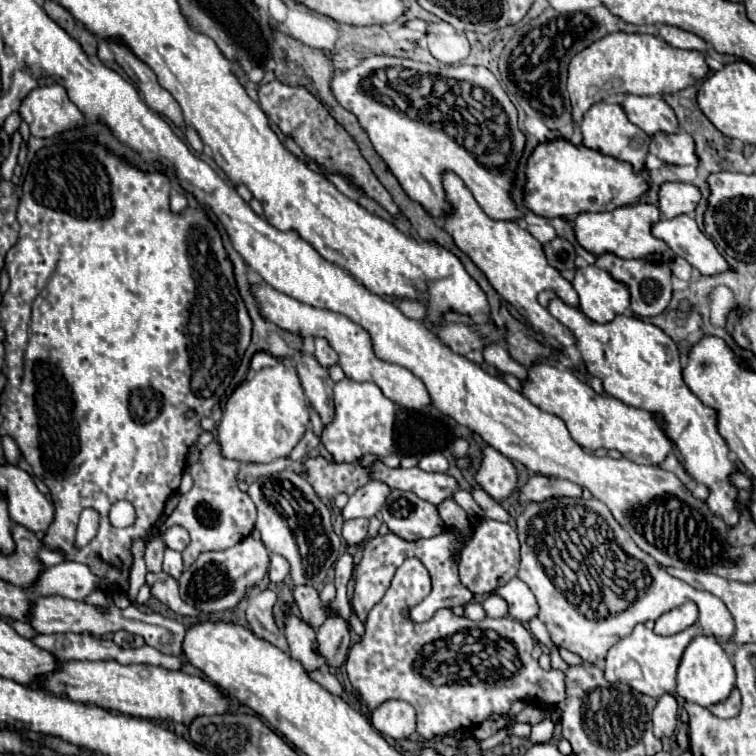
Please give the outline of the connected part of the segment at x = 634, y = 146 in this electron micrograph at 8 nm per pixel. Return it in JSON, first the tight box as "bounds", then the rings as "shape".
{"bounds":[580,103,650,173],"shape":[[[596,103],[592,105],[586,113],[584,113],[584,119],[580,123],[580,129],[582,129],[582,143],[590,149],[596,149],[600,151],[602,155],[610,155],[610,157],[616,157],[618,161],[626,161],[632,165],[632,169],[636,169],[636,173],[640,173],[644,169],[644,159],[648,155],[648,143],[650,143],[650,137],[640,129],[636,127],[634,123],[628,121],[622,105],[614,103],[614,105],[608,105],[608,103]]]}

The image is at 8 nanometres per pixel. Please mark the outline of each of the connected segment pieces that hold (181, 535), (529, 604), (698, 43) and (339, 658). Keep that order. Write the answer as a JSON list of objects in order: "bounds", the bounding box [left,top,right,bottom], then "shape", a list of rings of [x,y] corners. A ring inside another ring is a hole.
[{"bounds":[164,527,190,551],"shape":[[[172,527],[164,533],[164,543],[166,543],[168,549],[184,551],[188,547],[188,541],[190,541],[190,535],[184,527]]]},{"bounds":[494,579,538,623],"shape":[[[512,579],[506,585],[494,589],[494,595],[502,597],[508,603],[508,615],[522,623],[528,623],[538,613],[538,605],[532,591],[520,579]]]},{"bounds":[660,25,706,51],"shape":[[[662,25],[660,27],[660,37],[670,43],[672,47],[678,47],[678,49],[696,49],[696,51],[706,51],[706,43],[694,35],[694,33],[688,33],[680,27],[672,27],[672,25]]]},{"bounds":[316,617,350,667],"shape":[[[342,617],[328,619],[322,627],[318,627],[316,639],[318,639],[316,653],[320,653],[320,657],[326,659],[326,665],[340,667],[346,661],[350,649],[350,631]]]}]

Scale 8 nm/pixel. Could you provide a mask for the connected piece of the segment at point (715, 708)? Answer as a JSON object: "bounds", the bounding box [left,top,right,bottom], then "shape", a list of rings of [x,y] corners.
{"bounds":[708,689,740,717],"shape":[[[732,689],[728,699],[720,701],[720,703],[708,707],[708,709],[716,717],[736,717],[738,711],[740,711],[740,693],[738,693],[738,689]]]}

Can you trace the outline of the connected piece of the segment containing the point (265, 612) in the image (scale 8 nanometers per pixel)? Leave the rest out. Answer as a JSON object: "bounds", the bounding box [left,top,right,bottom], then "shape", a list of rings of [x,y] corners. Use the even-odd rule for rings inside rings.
{"bounds":[246,589,288,653],"shape":[[[266,589],[260,593],[254,593],[248,597],[248,609],[246,609],[246,619],[256,637],[262,637],[282,649],[284,653],[288,651],[286,637],[282,629],[276,625],[274,619],[274,603],[276,603],[276,593]]]}

